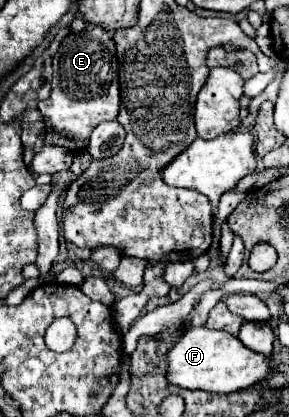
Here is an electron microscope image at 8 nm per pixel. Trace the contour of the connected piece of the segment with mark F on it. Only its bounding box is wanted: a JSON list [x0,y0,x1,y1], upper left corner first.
[166,326,272,392]

